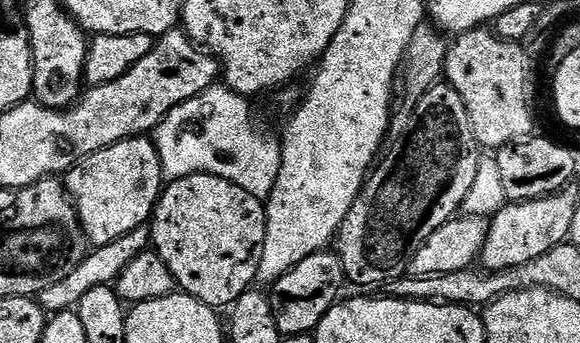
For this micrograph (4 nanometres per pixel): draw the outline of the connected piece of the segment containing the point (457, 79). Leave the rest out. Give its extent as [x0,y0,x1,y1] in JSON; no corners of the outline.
[443,26,534,150]

